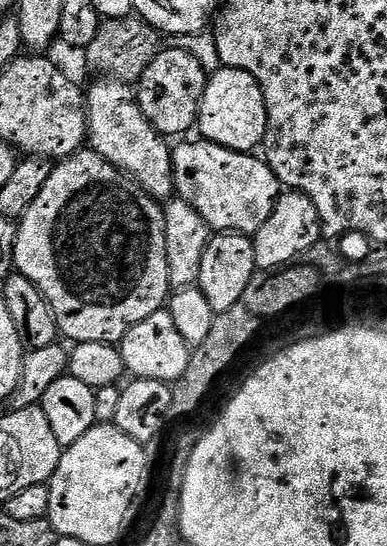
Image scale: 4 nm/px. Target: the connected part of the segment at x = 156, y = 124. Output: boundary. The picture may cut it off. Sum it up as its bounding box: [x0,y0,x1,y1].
[135,48,207,138]

